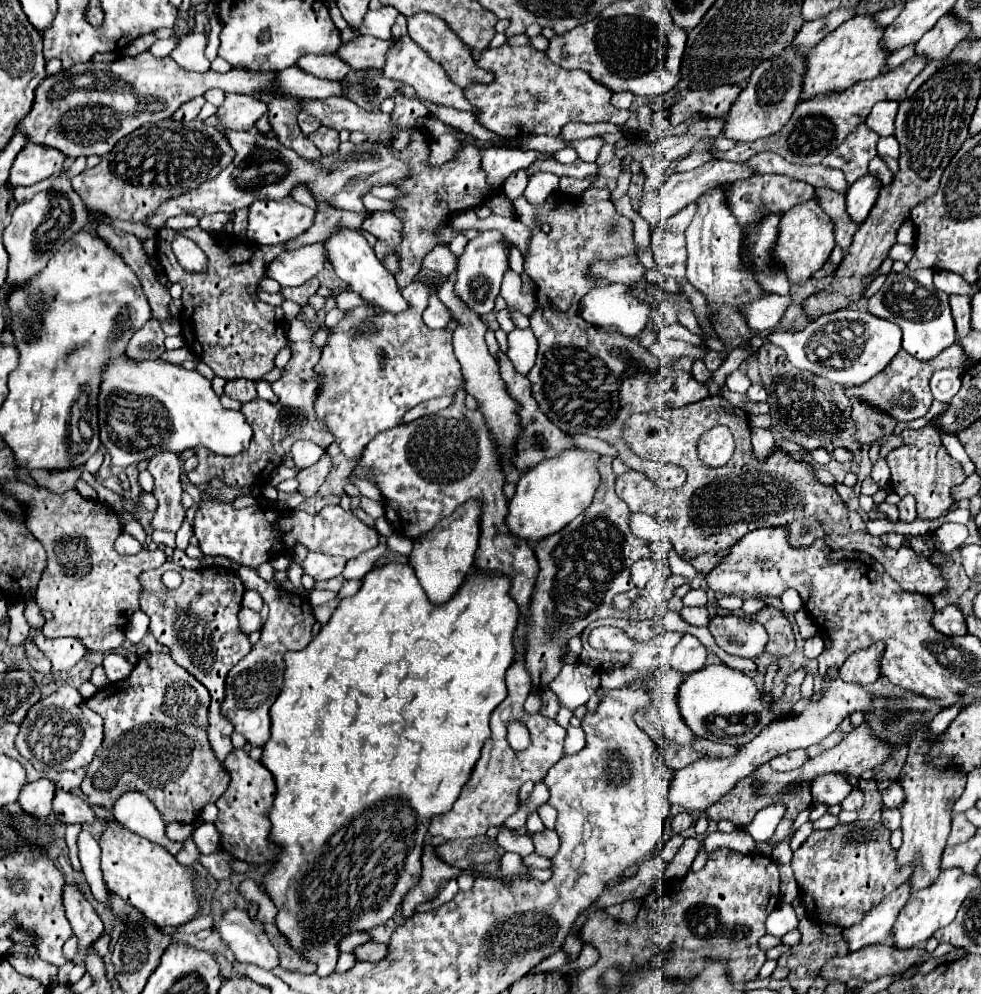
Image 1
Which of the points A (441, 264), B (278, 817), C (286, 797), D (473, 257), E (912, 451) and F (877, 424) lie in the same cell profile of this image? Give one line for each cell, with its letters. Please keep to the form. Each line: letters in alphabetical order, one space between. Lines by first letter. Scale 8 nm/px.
A
B C
D
E
F

